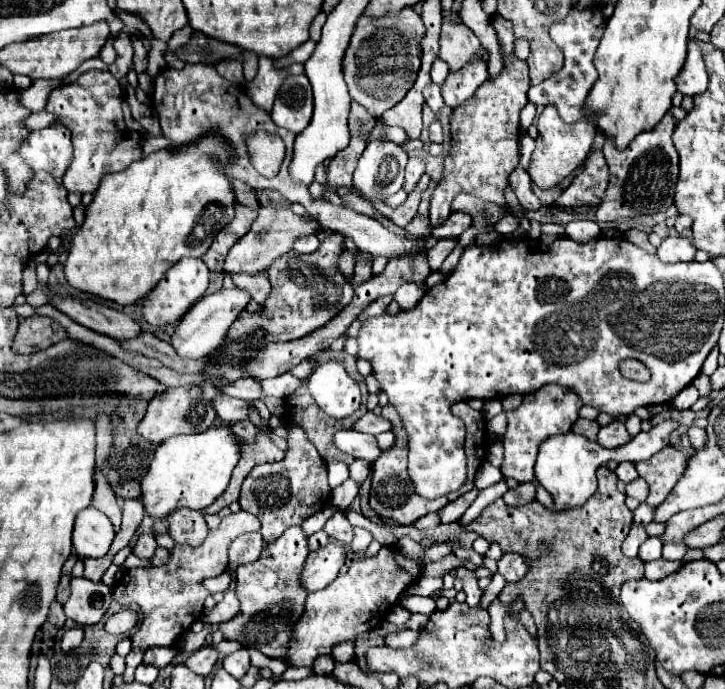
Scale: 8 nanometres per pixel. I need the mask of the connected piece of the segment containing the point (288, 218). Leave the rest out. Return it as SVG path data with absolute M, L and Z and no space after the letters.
M261 207L249 233L245 237L241 237L241 241L237 241L237 245L231 247L231 251L225 259L225 271L227 273L239 273L239 271L257 273L261 269L267 269L277 257L281 257L285 251L289 251L289 247L293 247L293 243L299 237L319 235L319 233L323 233L323 227L317 221L313 221L311 217L293 213L289 207L283 207L283 209Z

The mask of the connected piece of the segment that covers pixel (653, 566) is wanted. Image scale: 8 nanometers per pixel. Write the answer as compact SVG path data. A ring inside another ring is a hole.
M663 557L649 561L649 563L645 563L645 577L651 581L657 581L657 579L663 579L669 573L677 571L681 565L683 565L683 561L667 561Z

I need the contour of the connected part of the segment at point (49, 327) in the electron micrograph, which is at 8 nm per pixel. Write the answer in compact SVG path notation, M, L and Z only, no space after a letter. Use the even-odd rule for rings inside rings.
M35 315L31 319L25 319L19 325L19 331L17 331L11 347L15 353L29 355L29 353L43 351L43 349L63 341L65 337L67 337L67 331L57 321Z

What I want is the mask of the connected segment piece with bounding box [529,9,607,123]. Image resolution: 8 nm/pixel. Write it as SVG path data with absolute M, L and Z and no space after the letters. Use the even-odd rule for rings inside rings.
M573 9L563 21L551 25L549 35L555 41L555 45L563 51L565 65L557 73L553 73L549 79L545 79L543 83L529 89L531 103L543 105L543 107L553 105L565 123L577 123L579 119L583 119L585 97L597 81L597 69L593 65L593 55L603 37L605 23L607 23L607 19L605 19L603 11L599 11L599 9L587 9L587 11Z

